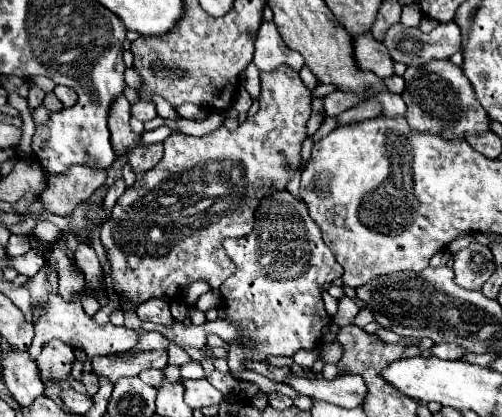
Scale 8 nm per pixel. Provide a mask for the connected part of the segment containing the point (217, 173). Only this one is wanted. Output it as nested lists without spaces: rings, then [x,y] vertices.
[[[277,67],[277,71],[261,71],[261,107],[257,115],[239,125],[239,129],[227,131],[225,127],[219,127],[203,137],[183,133],[169,135],[163,141],[163,159],[153,169],[137,175],[135,185],[119,197],[111,211],[111,219],[101,227],[101,243],[111,261],[115,291],[135,303],[143,303],[151,297],[165,301],[181,299],[185,285],[197,279],[209,281],[213,289],[219,287],[235,271],[221,241],[225,237],[243,237],[251,231],[259,199],[273,183],[277,189],[287,187],[289,173],[285,167],[299,167],[301,163],[301,145],[307,139],[305,123],[309,115],[311,91],[291,67]]]

